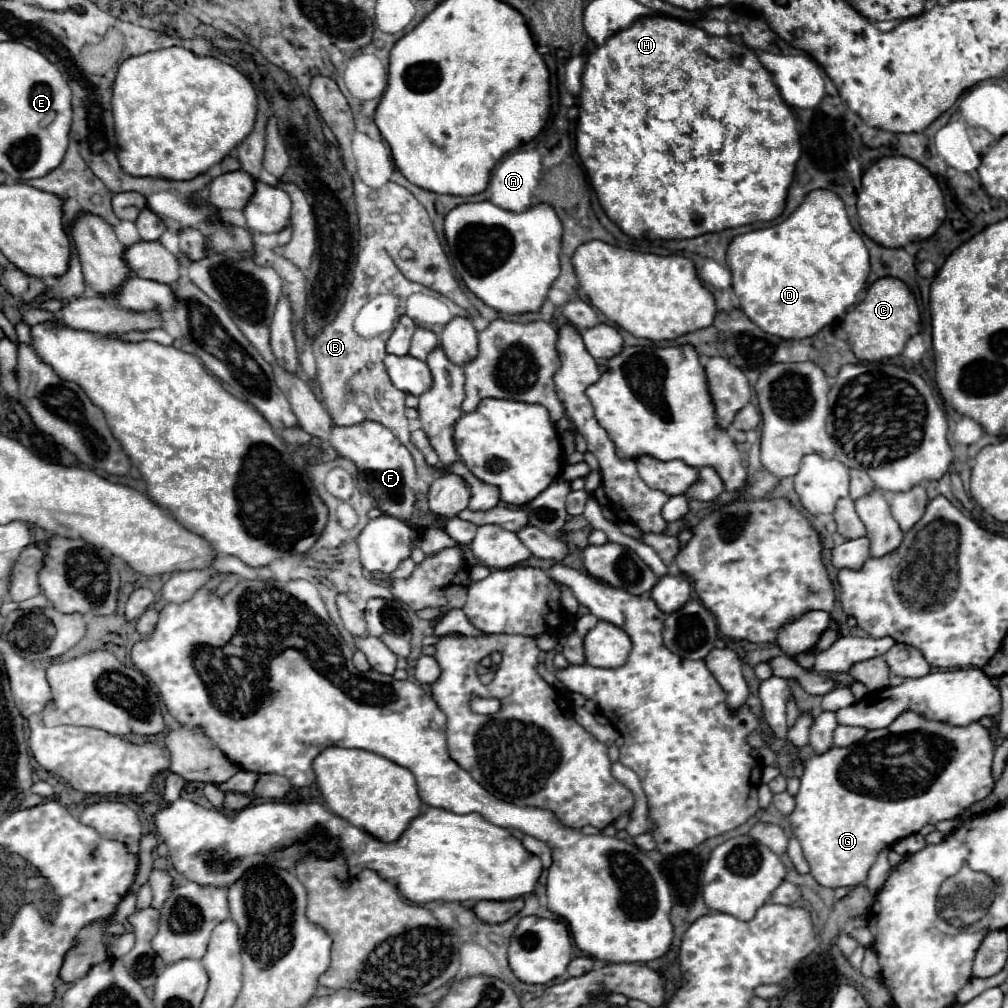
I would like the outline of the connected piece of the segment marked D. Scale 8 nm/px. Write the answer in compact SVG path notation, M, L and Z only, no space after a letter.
M815 190L807 194L805 202L781 224L737 236L729 244L727 266L733 274L733 292L747 318L767 334L789 340L817 334L857 302L869 274L869 252L863 238L851 228L841 198L829 190Z

